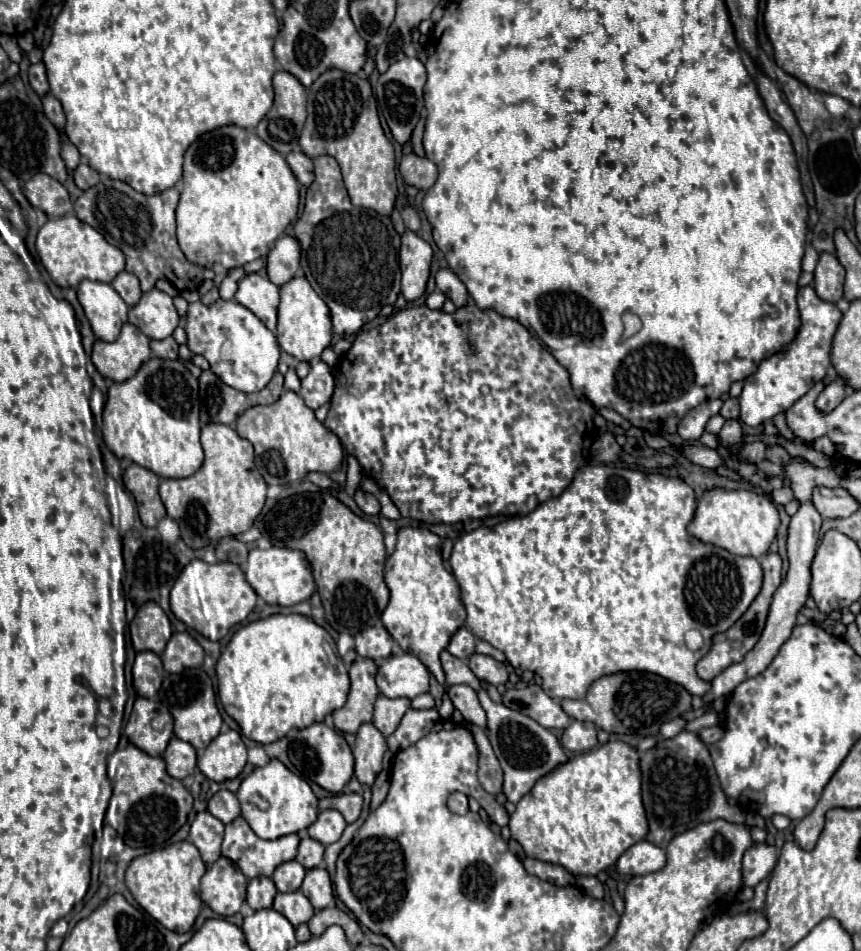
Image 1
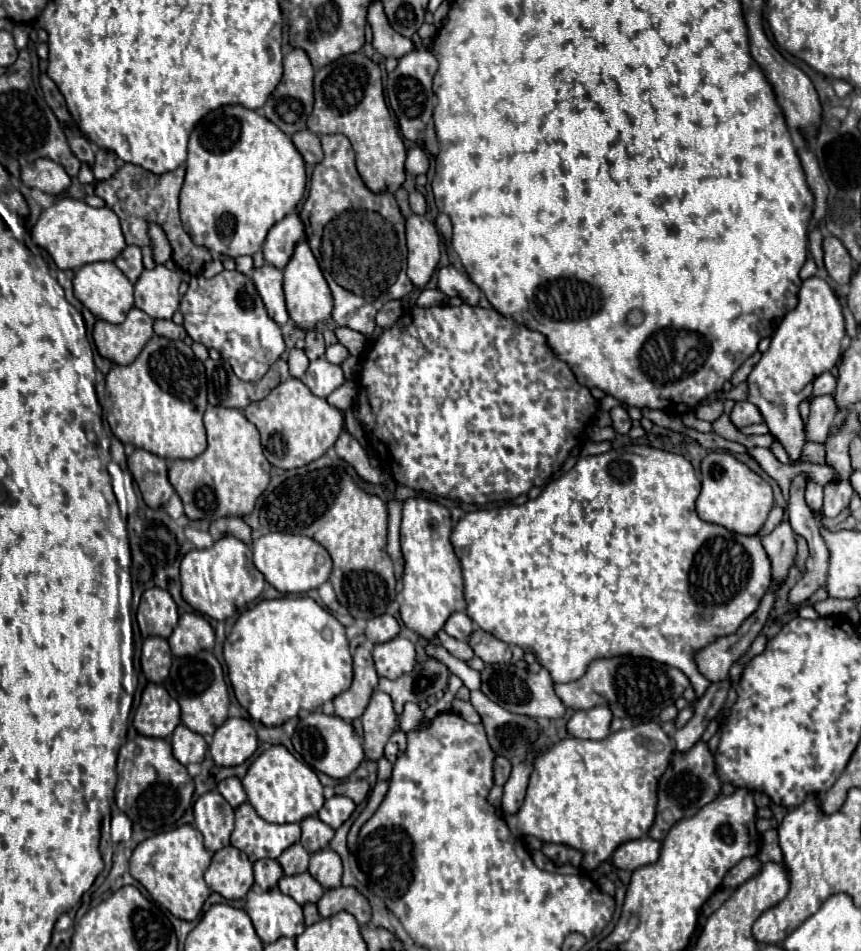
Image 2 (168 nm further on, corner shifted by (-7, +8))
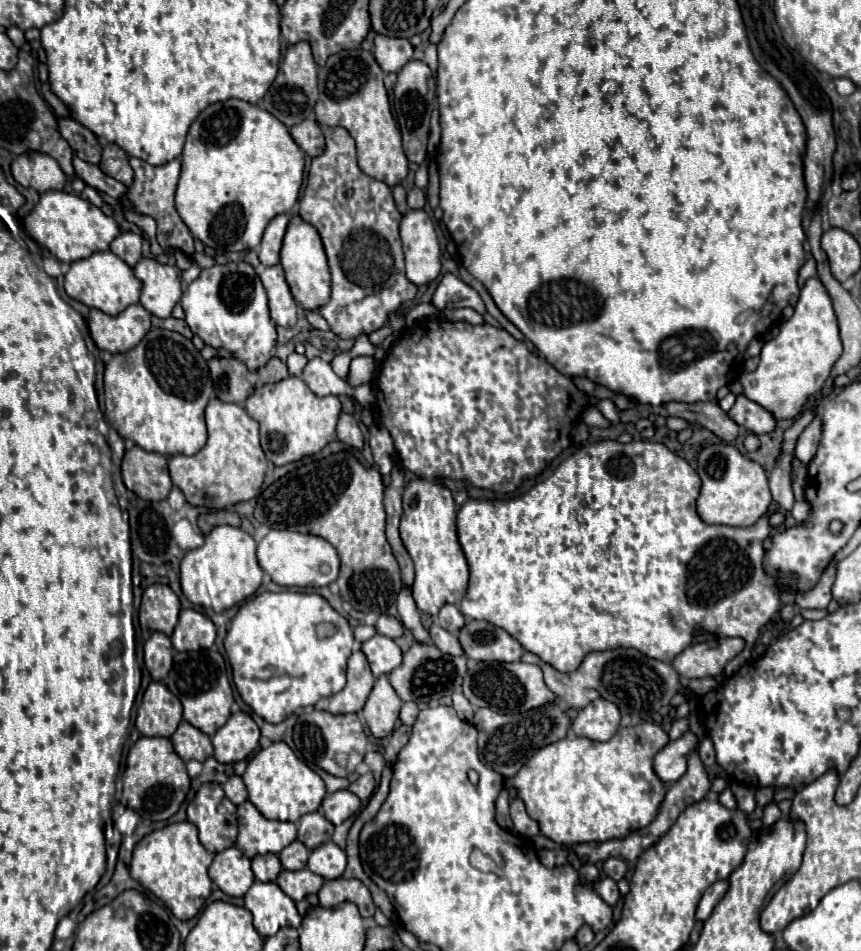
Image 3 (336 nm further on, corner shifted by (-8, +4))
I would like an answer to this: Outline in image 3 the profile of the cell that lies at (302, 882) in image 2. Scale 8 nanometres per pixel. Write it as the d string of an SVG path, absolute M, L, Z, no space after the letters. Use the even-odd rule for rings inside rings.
M282 869L280 875L276 877L276 883L288 897L292 897L294 901L300 901L310 893L318 893L324 879L312 873L310 869L300 869L300 871Z

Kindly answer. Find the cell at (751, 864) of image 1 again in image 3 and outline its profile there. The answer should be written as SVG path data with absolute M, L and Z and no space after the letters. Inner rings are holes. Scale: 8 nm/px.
M716 881L706 889L706 893L702 895L702 901L700 901L698 909L696 909L696 919L698 921L706 921L710 917L714 905L724 897L726 889L728 889L728 881Z

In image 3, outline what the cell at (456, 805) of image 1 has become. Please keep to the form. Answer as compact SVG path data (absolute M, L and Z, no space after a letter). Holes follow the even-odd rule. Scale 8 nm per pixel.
M640 723L634 727L620 727L610 741L592 741L586 737L560 739L552 745L542 747L532 755L520 771L506 781L506 787L514 787L518 797L524 801L526 811L540 823L542 835L556 843L590 843L610 841L628 835L640 827L646 827L660 809L664 799L664 783L652 769L654 755L668 743L668 733L656 723Z

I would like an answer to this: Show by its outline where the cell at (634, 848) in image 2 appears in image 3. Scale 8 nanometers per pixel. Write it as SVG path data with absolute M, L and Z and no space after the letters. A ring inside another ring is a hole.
M610 857L610 859L606 859L606 861L604 861L604 867L602 867L602 871L604 871L608 877L612 877L614 881L620 881L620 879L626 875L628 867L626 867L626 863L624 863L622 859Z

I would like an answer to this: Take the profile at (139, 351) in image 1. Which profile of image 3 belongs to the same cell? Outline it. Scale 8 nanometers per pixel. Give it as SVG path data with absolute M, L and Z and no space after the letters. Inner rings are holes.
M130 305L118 315L106 315L100 309L90 311L88 329L94 343L110 353L136 347L150 327L150 313L142 305Z

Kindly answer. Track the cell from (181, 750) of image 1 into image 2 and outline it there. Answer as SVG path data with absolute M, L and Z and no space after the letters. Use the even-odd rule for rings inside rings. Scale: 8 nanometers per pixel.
M179 725L173 731L171 737L171 747L173 747L173 755L179 763L189 765L189 763L201 763L205 759L207 753L207 743L203 739L203 735L193 733L191 729L187 729L185 725Z

